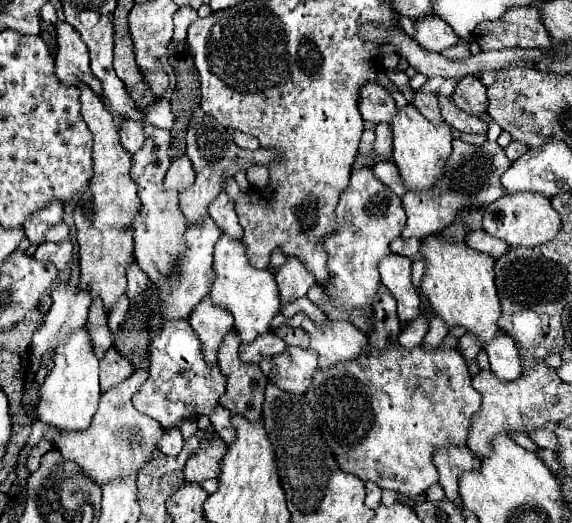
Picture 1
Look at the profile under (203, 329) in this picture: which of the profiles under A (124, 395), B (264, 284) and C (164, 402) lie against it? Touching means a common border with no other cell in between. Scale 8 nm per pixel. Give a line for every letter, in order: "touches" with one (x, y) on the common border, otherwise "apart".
A: apart
B: touches (224, 308)
C: touches (200, 344)

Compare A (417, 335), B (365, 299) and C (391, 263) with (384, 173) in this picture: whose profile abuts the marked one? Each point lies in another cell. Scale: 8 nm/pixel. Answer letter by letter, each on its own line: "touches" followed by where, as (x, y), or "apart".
A: apart
B: touches (385, 184)
C: apart

